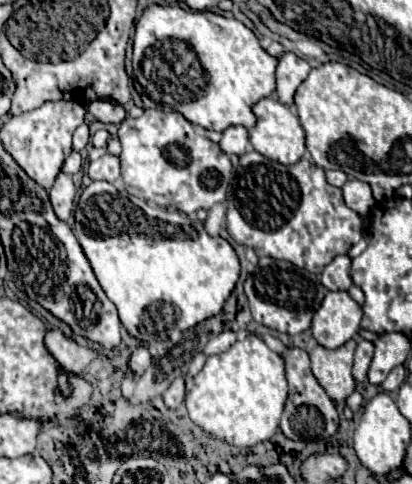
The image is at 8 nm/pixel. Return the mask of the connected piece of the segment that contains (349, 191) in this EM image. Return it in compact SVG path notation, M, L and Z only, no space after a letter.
M348 180L344 186L342 186L342 192L344 192L344 200L346 204L358 212L360 216L366 216L370 212L370 208L376 204L374 196L372 196L372 190L366 182L360 182L360 180Z

